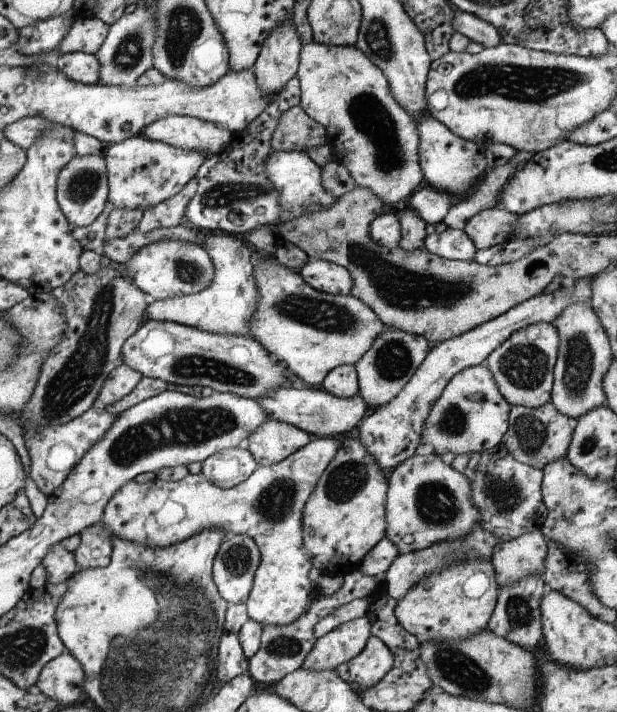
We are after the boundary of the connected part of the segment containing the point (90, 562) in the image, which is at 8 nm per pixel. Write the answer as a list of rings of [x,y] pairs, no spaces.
[[[103,522],[85,529],[81,538],[81,546],[75,551],[81,571],[111,564],[114,536]]]

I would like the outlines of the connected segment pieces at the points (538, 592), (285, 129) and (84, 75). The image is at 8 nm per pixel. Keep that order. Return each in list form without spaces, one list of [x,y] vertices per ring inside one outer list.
[[[539,574],[525,576],[521,582],[500,588],[500,595],[489,623],[489,630],[501,638],[507,638],[509,642],[526,648],[529,651],[537,651],[544,640],[544,613],[541,612],[544,595],[548,591],[544,577]]]
[[[301,105],[279,116],[279,126],[272,140],[274,151],[312,152],[328,144],[327,129],[313,120]]]
[[[83,51],[67,53],[58,56],[55,67],[76,82],[83,82],[83,84],[100,82],[101,62],[97,55]]]

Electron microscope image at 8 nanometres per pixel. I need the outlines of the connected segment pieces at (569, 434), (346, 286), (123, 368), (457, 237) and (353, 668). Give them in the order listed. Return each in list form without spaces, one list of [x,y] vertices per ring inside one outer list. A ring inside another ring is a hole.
[[[553,403],[544,404],[541,408],[512,405],[510,417],[508,434],[502,442],[515,460],[543,470],[547,464],[568,458],[569,447],[576,430],[575,423],[568,416],[563,416]]]
[[[315,259],[309,261],[300,273],[313,288],[334,295],[351,295],[356,282],[348,268],[337,263]]]
[[[127,364],[120,365],[108,376],[108,382],[101,390],[96,406],[106,408],[111,404],[115,404],[115,402],[119,402],[119,400],[123,400],[125,396],[135,390],[143,377],[144,375],[139,370],[135,370]]]
[[[437,227],[426,239],[429,252],[447,259],[475,261],[477,246],[465,230]]]
[[[373,635],[359,656],[341,664],[337,672],[345,682],[361,688],[377,686],[395,666],[396,654]]]

